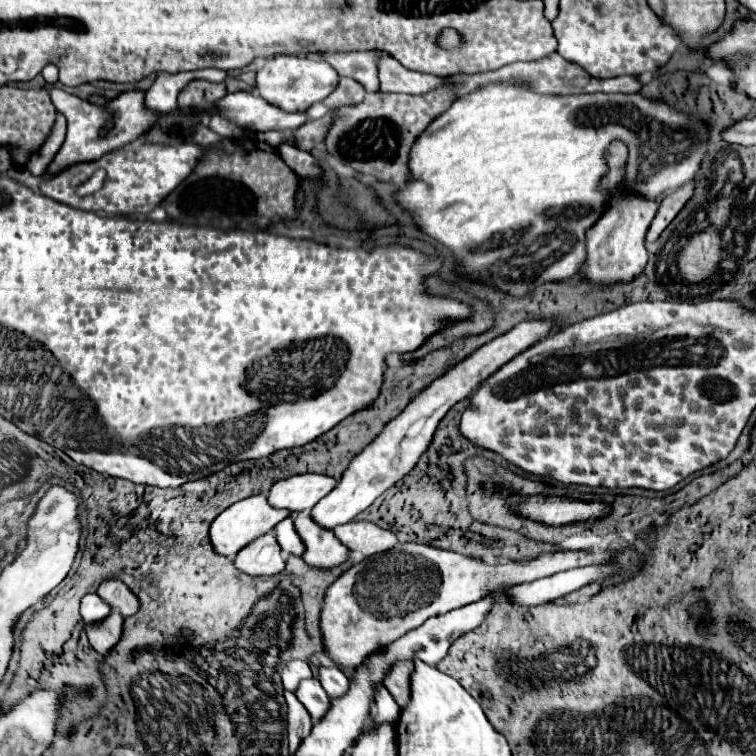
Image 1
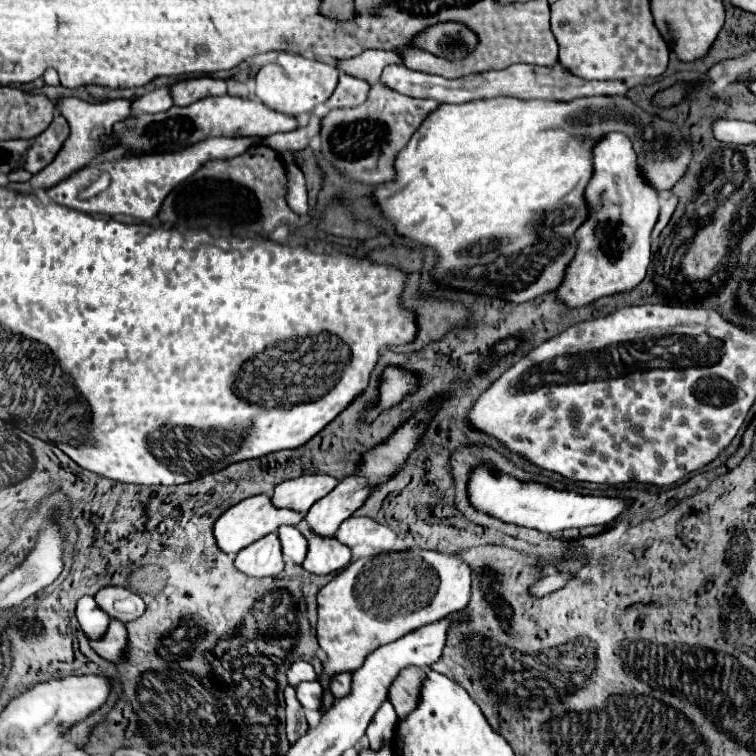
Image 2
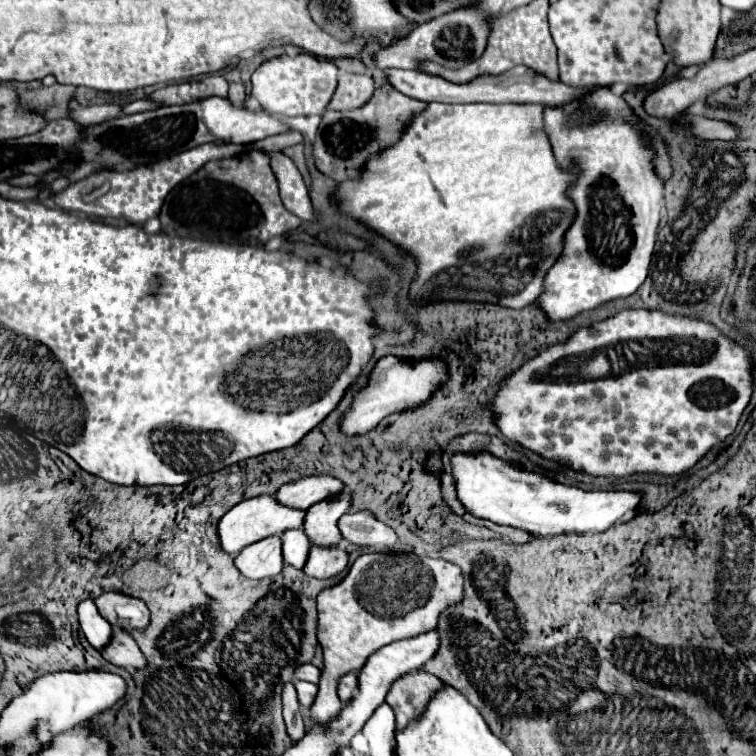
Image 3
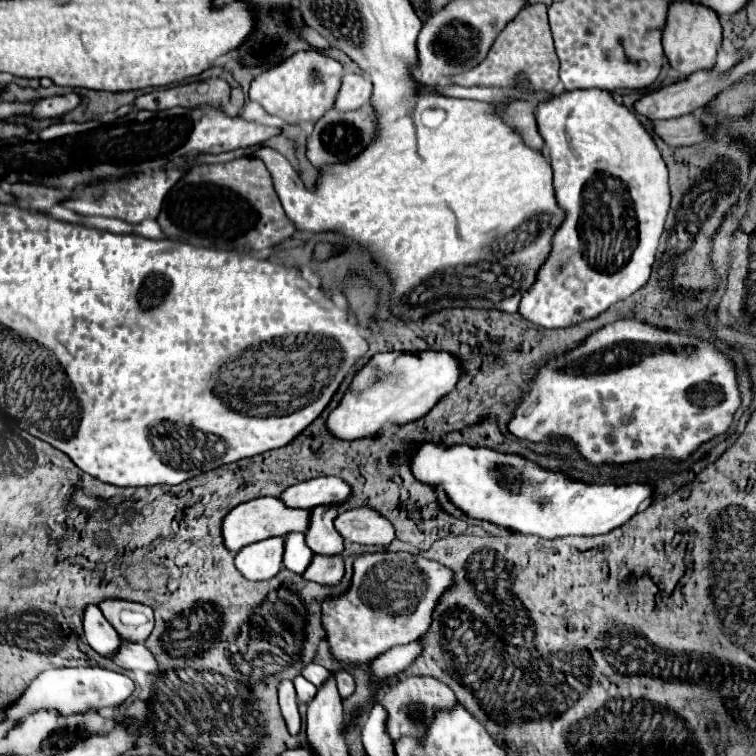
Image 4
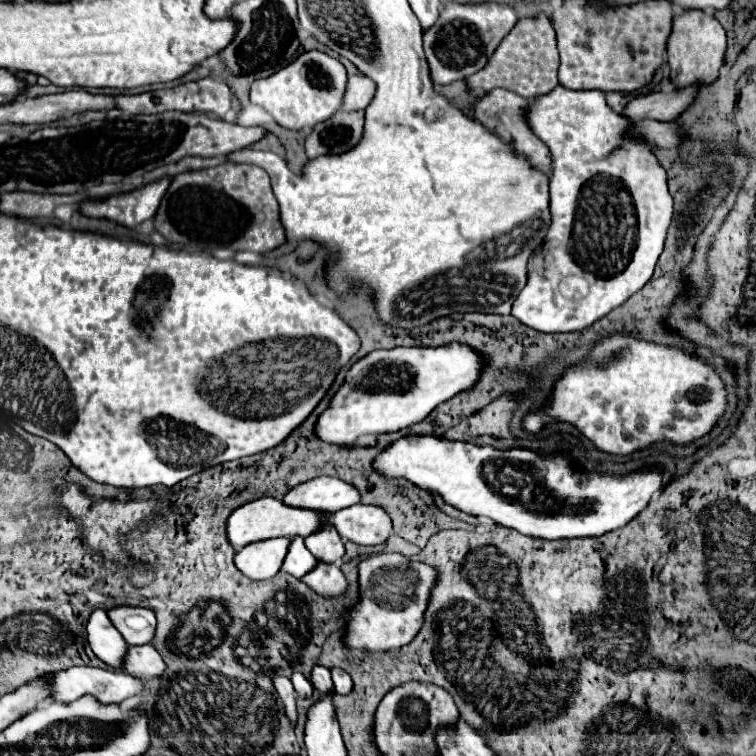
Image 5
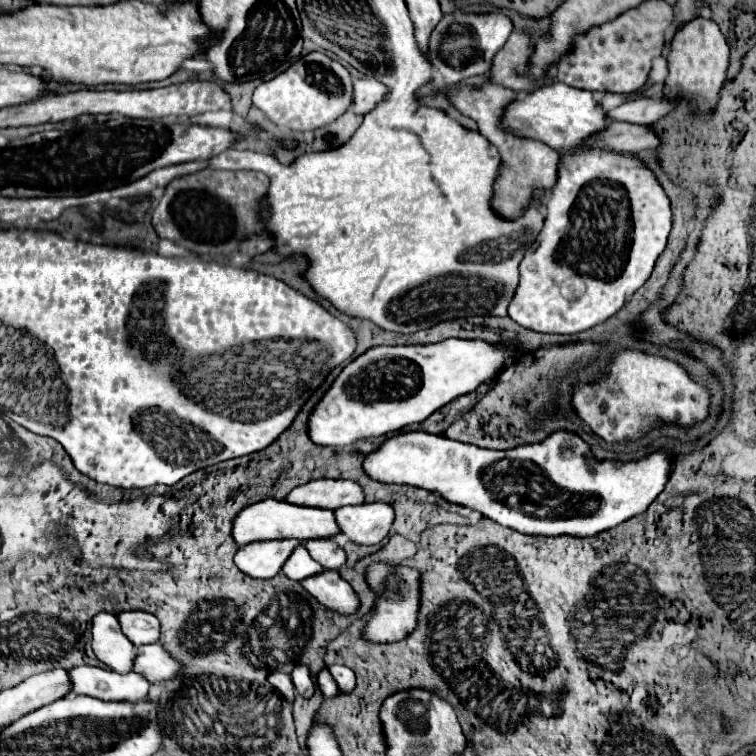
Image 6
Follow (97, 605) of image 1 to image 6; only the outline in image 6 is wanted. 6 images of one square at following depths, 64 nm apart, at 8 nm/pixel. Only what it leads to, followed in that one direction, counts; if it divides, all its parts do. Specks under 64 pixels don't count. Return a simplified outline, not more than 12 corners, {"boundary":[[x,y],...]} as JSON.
{"boundary":[[116,616],[92,618],[92,650],[108,668],[126,674],[136,656]]}

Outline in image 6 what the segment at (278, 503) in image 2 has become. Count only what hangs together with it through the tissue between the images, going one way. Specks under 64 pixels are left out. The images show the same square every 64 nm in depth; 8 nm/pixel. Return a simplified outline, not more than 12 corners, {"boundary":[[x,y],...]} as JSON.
{"boundary":[[322,478],[296,486],[284,500],[336,510],[362,504],[352,480]]}

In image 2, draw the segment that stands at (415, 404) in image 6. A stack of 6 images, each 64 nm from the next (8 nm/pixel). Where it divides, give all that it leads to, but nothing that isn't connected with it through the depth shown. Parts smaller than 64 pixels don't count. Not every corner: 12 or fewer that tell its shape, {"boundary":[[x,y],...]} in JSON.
{"boundary":[[396,368],[384,372],[380,408],[390,408],[412,390],[412,380]]}

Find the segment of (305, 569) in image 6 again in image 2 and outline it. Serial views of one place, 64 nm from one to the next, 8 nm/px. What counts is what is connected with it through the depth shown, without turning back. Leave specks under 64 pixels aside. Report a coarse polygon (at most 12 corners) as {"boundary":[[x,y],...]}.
{"boundary":[[280,526],[286,560],[304,562],[308,542],[296,526]]}

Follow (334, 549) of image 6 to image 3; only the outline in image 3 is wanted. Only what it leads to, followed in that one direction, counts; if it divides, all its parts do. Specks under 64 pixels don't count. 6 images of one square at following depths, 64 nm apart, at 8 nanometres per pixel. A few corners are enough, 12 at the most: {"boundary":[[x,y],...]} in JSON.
{"boundary":[[344,488],[304,518],[312,544],[340,544],[338,520],[352,506]]}

